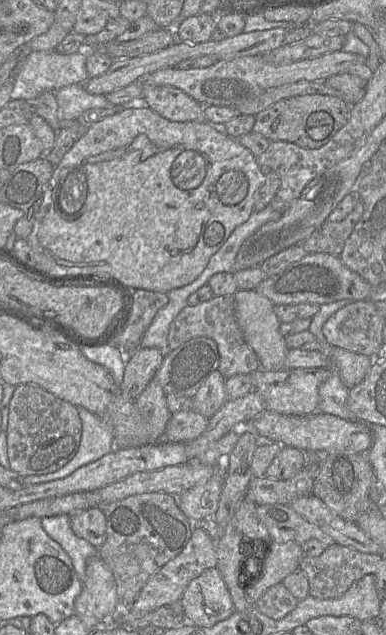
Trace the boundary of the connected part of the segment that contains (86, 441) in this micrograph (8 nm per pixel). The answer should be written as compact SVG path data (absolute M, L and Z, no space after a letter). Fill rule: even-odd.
M76 407L82 423L82 436L75 457L61 469L44 475L23 477L27 484L41 484L63 479L112 452L113 427L83 407Z

